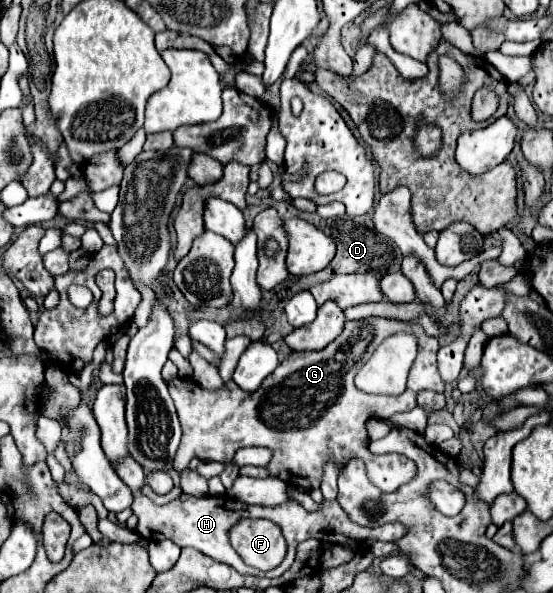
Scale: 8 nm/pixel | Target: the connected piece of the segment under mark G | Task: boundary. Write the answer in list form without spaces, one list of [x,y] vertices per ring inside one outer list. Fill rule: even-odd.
[[[369,317],[347,323],[343,333],[321,351],[293,351],[253,393],[245,393],[233,381],[225,383],[221,389],[207,391],[193,379],[171,379],[169,393],[175,401],[183,429],[181,445],[173,459],[173,469],[187,469],[193,457],[201,461],[227,463],[233,459],[235,451],[242,447],[269,447],[273,451],[273,459],[267,465],[271,475],[303,489],[315,489],[319,487],[323,463],[327,459],[335,459],[335,463],[341,467],[349,457],[367,455],[369,439],[365,423],[371,417],[369,413],[375,411],[375,415],[381,415],[381,419],[389,419],[395,413],[415,409],[415,395],[419,395],[419,391],[429,389],[443,393],[445,383],[437,371],[437,349],[439,341],[429,337],[419,323]],[[399,331],[415,333],[419,337],[419,355],[411,367],[405,393],[385,397],[359,391],[353,385],[353,377],[375,351],[375,347]]]

